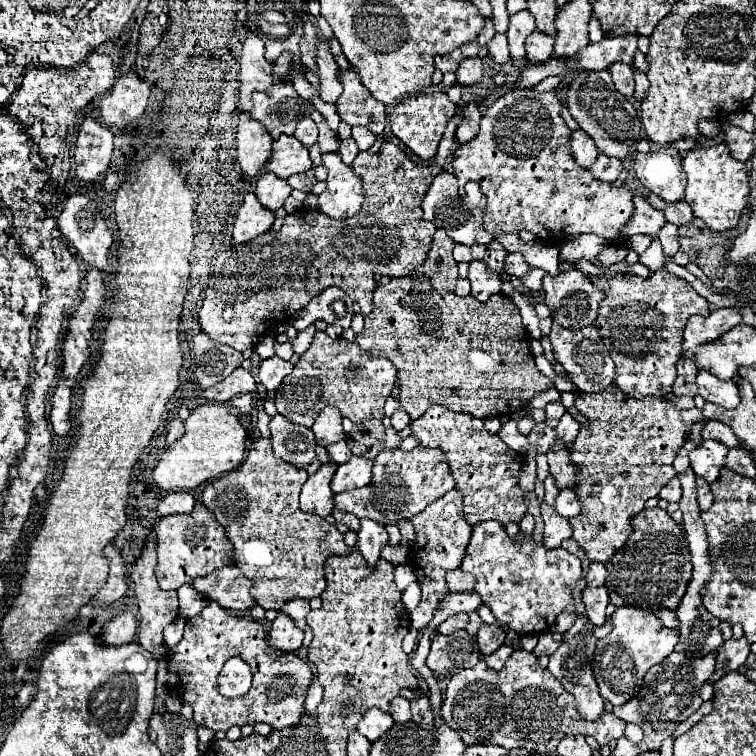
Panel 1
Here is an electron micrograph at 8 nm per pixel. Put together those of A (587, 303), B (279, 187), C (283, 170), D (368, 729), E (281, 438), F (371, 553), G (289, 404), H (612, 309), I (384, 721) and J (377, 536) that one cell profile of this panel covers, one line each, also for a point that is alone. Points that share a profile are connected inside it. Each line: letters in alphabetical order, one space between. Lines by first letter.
A
B
C
D I
E
F J
G
H

